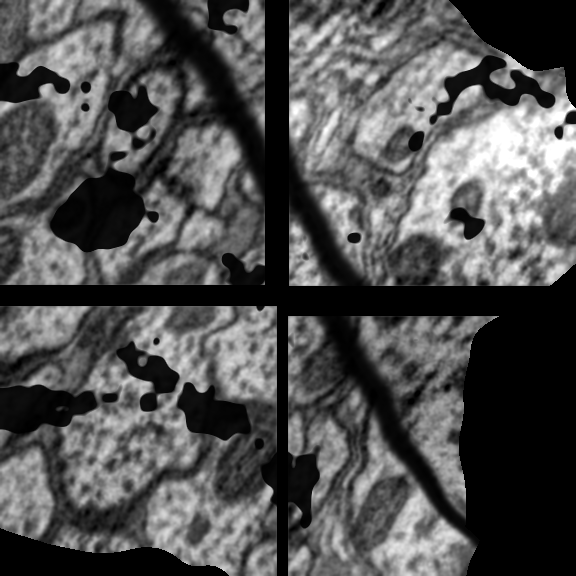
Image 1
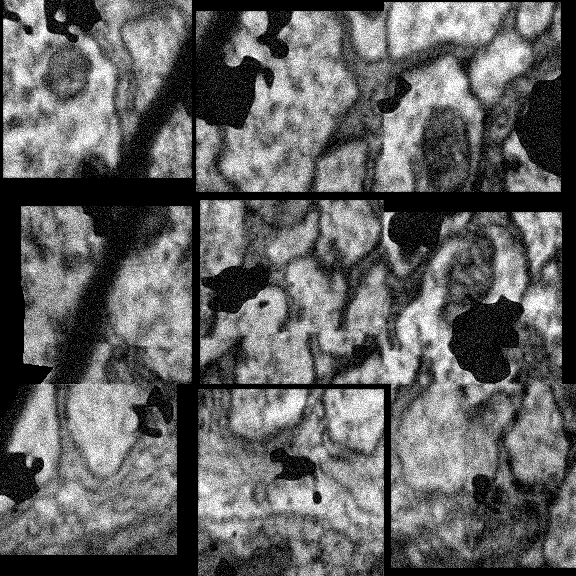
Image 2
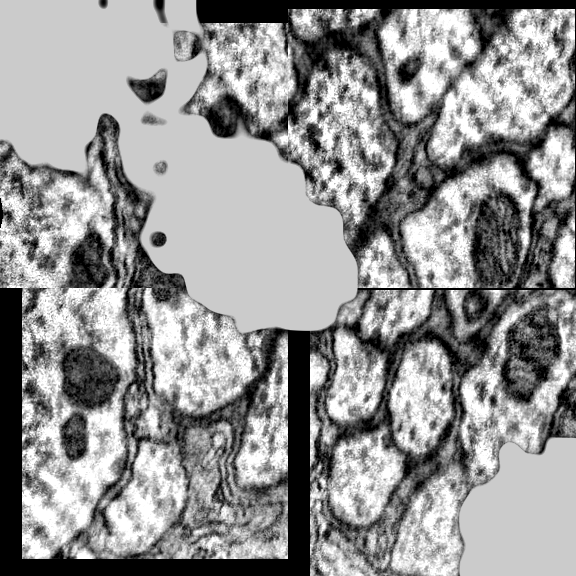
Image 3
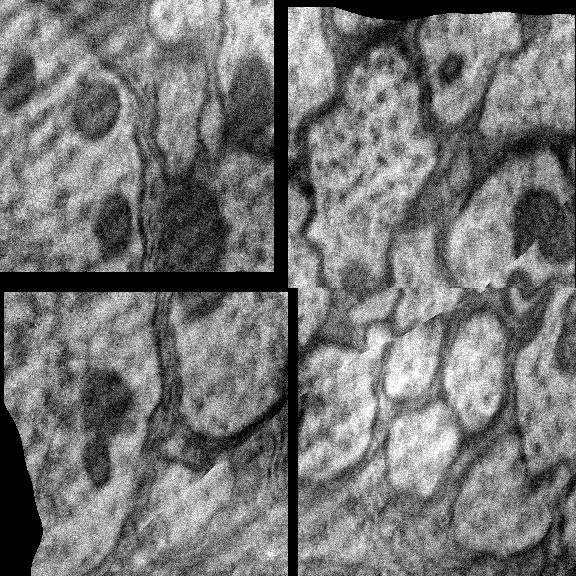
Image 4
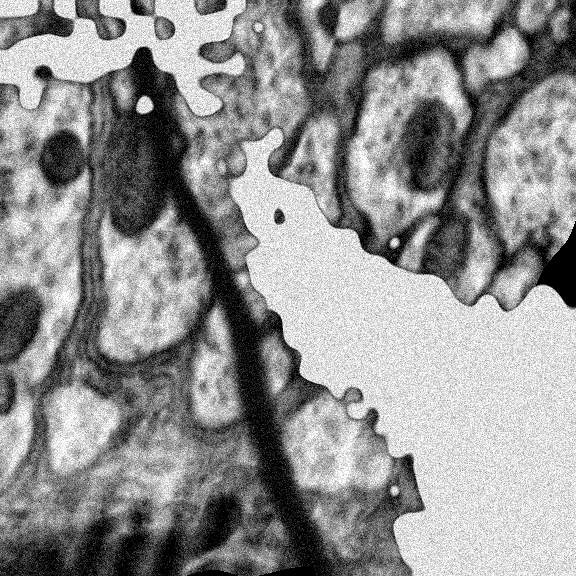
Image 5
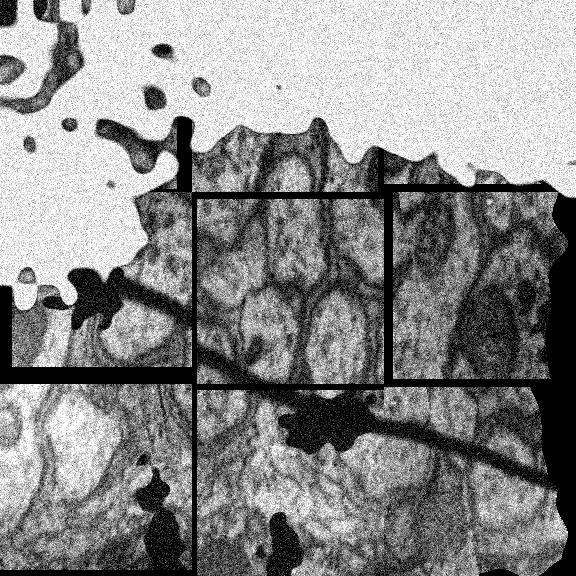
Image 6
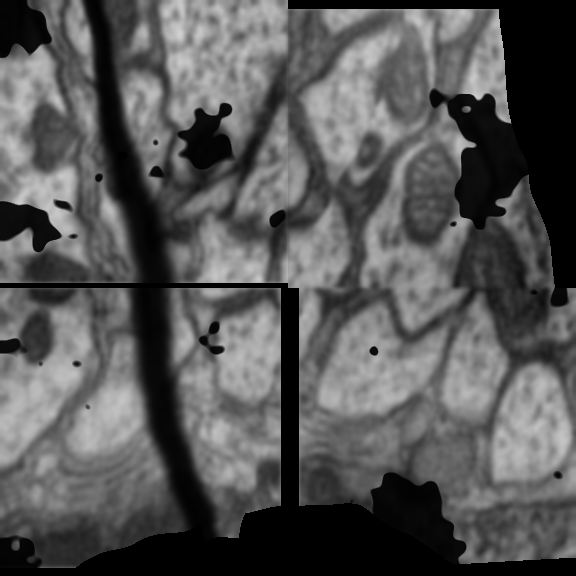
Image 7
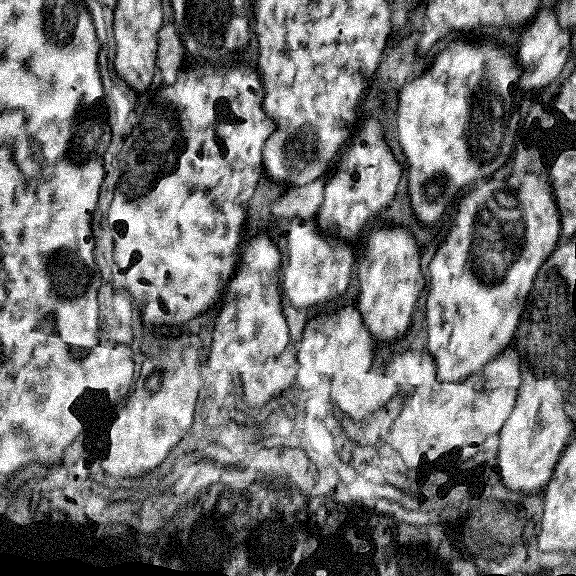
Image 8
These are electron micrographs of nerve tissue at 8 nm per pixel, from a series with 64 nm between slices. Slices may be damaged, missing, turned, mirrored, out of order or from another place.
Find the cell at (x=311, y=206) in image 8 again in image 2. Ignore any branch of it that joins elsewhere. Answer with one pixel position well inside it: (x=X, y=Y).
(x=299, y=240)

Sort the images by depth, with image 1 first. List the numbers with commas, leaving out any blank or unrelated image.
1, 8, 7, 3, 4, 2, 5, 6

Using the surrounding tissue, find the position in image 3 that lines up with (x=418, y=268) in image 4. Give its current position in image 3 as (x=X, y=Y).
(x=375, y=270)

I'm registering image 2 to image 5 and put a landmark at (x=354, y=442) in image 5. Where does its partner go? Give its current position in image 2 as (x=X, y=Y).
(x=460, y=439)

